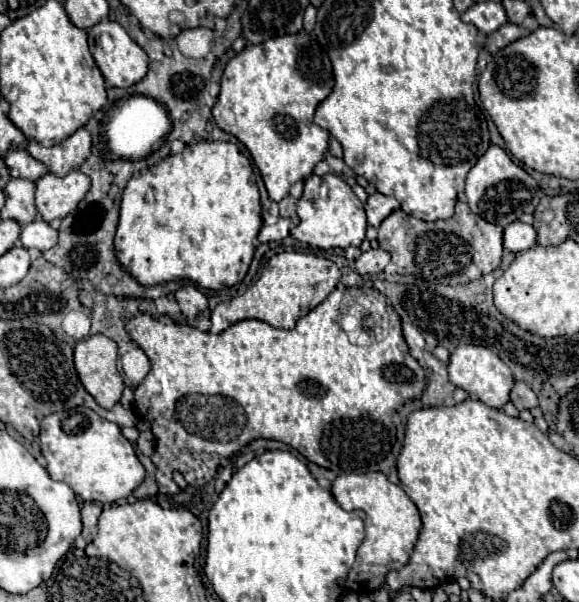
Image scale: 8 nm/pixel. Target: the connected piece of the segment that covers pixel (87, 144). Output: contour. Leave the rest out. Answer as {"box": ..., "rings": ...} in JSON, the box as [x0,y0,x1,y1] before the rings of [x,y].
{"box":[27,127,91,177],"rings":[[[81,127],[71,137],[67,137],[65,141],[53,145],[53,147],[45,147],[37,141],[29,141],[27,151],[37,161],[45,163],[51,173],[63,177],[71,169],[77,169],[89,157],[89,153],[91,153],[91,133],[85,127]]]}

